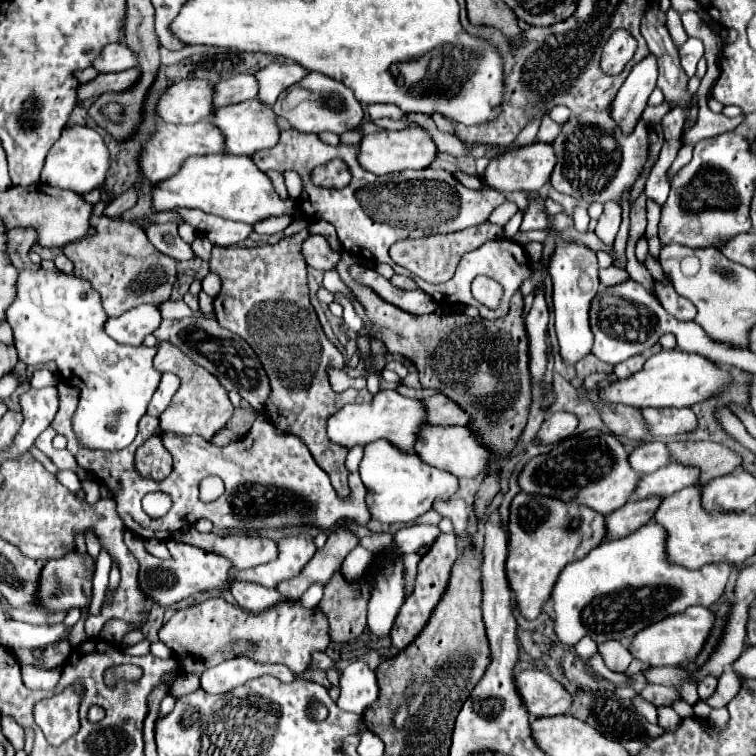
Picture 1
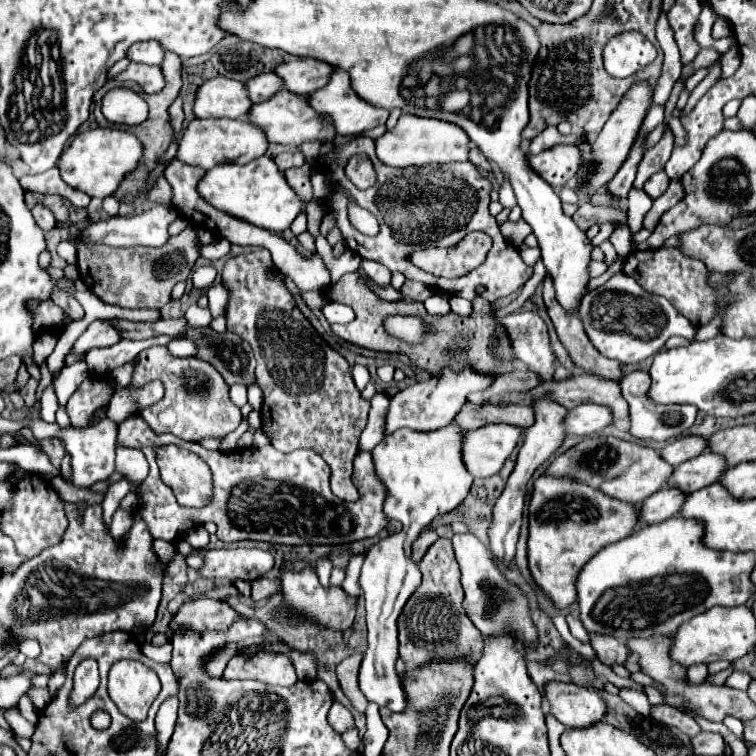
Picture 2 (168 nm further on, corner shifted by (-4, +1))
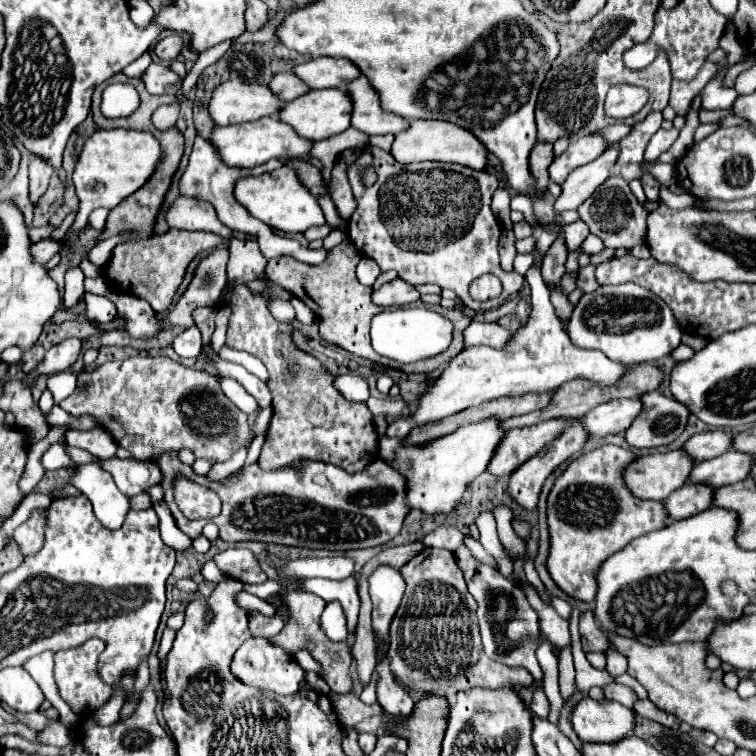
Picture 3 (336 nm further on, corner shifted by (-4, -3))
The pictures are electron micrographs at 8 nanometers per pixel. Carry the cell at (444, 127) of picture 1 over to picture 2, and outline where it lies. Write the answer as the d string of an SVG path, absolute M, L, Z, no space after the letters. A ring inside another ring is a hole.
M504 176L504 182L500 186L500 204L504 208L514 208L516 206L516 196L514 196L514 190L510 188L510 180L506 180L506 176Z

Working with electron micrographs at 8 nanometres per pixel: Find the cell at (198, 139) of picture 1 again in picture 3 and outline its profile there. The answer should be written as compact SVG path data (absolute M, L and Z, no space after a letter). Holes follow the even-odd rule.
M266 116L258 118L254 122L244 122L244 124L234 124L234 126L218 126L214 128L210 142L218 146L222 160L228 166L238 166L238 168L254 168L270 158L278 160L294 160L294 158L304 158L312 150L312 140L306 140L294 132L286 122L282 122L278 116Z

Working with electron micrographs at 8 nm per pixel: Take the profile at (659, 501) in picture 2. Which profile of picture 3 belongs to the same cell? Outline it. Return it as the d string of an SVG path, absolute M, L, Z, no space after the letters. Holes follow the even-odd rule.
M684 484L676 492L672 492L672 496L668 496L668 500L664 502L668 518L682 520L698 514L712 506L712 496L714 488L710 488L708 484Z

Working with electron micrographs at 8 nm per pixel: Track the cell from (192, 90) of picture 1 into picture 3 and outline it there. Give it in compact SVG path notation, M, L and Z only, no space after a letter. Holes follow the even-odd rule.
M230 80L214 90L210 100L210 116L218 126L242 124L278 114L282 104L284 102L280 102L266 84Z

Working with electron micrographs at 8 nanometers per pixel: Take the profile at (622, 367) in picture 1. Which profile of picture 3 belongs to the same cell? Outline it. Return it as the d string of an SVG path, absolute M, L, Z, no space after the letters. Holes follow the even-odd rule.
M660 392L640 396L644 408L626 430L626 442L634 448L660 448L674 442L686 426L688 408Z

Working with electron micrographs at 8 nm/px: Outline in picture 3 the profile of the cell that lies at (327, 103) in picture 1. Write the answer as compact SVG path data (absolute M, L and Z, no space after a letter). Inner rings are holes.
M360 76L348 84L348 92L354 102L352 112L352 126L366 132L366 134L398 134L408 128L408 120L384 112L380 108L378 92L372 88L372 84L366 80L366 76Z

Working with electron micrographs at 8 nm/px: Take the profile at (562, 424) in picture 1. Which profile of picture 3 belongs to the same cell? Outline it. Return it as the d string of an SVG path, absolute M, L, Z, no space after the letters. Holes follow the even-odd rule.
M638 398L610 400L590 410L586 416L582 416L580 422L592 436L606 436L626 430L634 422L634 416L638 416L640 410L642 410L642 400Z

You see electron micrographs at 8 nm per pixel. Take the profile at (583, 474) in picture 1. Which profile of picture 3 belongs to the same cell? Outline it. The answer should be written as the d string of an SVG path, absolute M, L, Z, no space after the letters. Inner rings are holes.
M684 450L642 456L626 468L626 486L644 500L666 500L674 490L686 484L694 460Z

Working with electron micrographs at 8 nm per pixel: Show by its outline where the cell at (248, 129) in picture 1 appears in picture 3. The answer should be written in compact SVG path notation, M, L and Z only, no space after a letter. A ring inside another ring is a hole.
M332 88L332 90L312 90L292 102L286 102L278 116L286 124L294 126L300 136L316 142L344 132L350 126L350 112L352 112L352 104L350 104L350 96L346 96L346 90Z

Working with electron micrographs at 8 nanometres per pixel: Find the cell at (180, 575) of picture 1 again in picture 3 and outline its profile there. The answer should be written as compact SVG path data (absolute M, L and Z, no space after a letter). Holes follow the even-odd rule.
M228 548L224 552L220 552L214 562L218 564L218 568L240 582L248 582L248 584L256 584L266 580L266 574L260 570L254 554L250 550L240 550L240 548Z

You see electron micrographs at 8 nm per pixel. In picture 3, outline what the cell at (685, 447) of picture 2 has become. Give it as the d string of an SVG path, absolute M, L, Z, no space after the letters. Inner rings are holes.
M724 430L700 432L700 434L694 434L684 444L684 450L696 462L702 462L702 460L710 460L710 458L716 458L716 456L728 452L732 448L732 444L734 444L732 440L734 440L734 436L730 432L724 432Z

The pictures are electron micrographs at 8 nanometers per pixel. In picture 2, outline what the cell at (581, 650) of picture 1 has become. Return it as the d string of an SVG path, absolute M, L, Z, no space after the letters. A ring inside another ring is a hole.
M566 616L566 620L568 620L570 632L572 632L572 636L574 636L574 638L578 638L580 642L588 642L588 640L590 640L588 632L584 630L584 626L582 626L582 622L580 622L578 618L574 618L574 616Z

